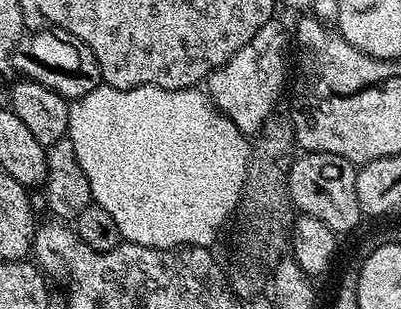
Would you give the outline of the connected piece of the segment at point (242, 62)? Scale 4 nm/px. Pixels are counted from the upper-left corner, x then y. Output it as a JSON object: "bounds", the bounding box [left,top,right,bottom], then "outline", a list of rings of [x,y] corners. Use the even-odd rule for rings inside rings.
{"bounds":[205,18,291,136],"outline":[[[273,18],[261,30],[257,30],[257,34],[233,58],[211,72],[205,81],[215,106],[246,136],[256,135],[276,111],[275,106],[286,82],[287,85],[289,82],[289,46],[291,36],[288,28],[286,30],[278,19]]]}

